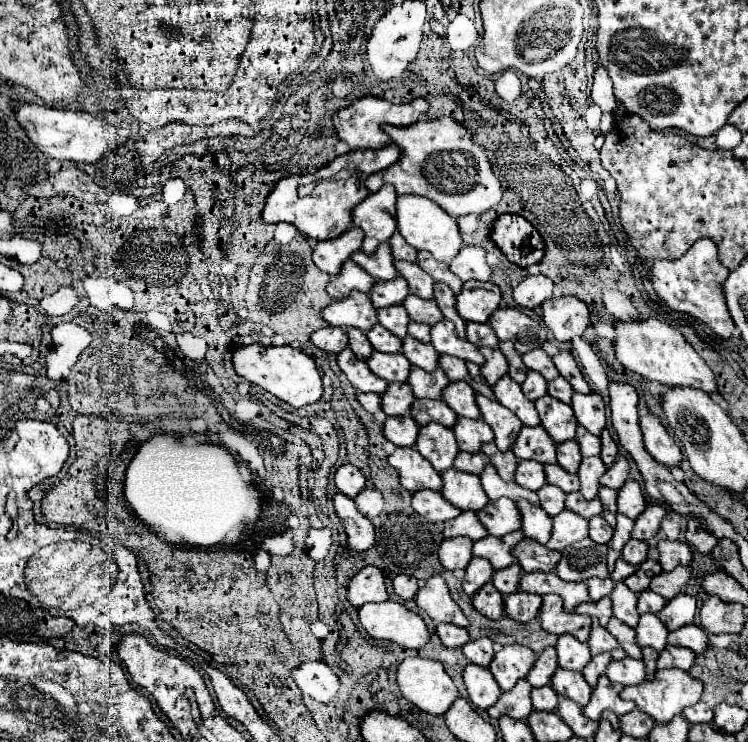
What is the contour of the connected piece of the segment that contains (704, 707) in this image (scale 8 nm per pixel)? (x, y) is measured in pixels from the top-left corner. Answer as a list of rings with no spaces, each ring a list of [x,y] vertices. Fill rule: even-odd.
[[[698,702],[698,704],[694,704],[694,706],[688,706],[688,708],[682,712],[682,716],[684,716],[690,724],[704,724],[704,722],[710,722],[710,720],[714,718],[712,710],[710,710],[708,704],[704,704],[704,702]]]

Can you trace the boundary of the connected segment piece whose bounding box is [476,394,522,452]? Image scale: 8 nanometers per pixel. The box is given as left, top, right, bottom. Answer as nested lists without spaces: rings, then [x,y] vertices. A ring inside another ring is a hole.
[[[476,394],[476,404],[480,408],[482,420],[494,430],[494,442],[500,448],[500,452],[510,450],[514,438],[522,428],[522,422],[508,408],[500,406],[496,400]]]

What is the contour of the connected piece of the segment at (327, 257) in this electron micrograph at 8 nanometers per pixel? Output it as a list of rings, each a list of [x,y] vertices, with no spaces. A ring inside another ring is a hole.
[[[352,226],[350,230],[346,230],[344,234],[332,240],[316,242],[316,246],[312,248],[312,260],[322,272],[336,276],[336,272],[340,272],[340,264],[344,264],[344,260],[348,260],[352,252],[360,248],[362,238],[364,238],[364,232]]]

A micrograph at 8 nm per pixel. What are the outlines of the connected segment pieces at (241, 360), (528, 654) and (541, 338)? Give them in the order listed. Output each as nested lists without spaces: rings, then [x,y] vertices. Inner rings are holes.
[[[260,344],[242,346],[234,352],[232,362],[238,376],[246,378],[252,384],[258,384],[260,388],[264,388],[266,392],[274,394],[276,398],[294,408],[314,404],[322,396],[322,376],[314,360],[292,346],[260,346]]]
[[[512,644],[512,646],[504,646],[500,652],[494,654],[494,660],[490,662],[488,670],[492,672],[492,676],[496,678],[502,690],[512,690],[516,680],[526,678],[534,662],[536,662],[536,654],[530,648]]]
[[[498,308],[490,318],[488,324],[494,328],[500,340],[514,342],[514,348],[524,354],[534,348],[540,348],[546,342],[546,326],[532,320],[518,308]]]

